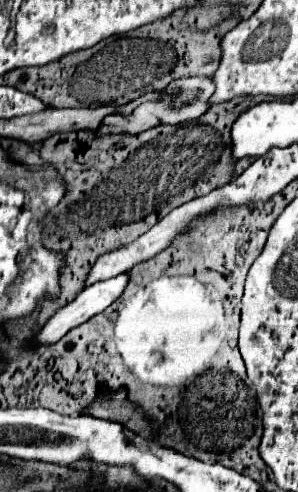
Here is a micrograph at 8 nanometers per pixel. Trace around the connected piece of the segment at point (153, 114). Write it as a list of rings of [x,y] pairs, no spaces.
[[[188,76],[180,78],[176,82],[170,82],[162,90],[164,98],[156,102],[142,102],[132,114],[108,114],[104,118],[104,126],[96,128],[96,136],[112,136],[112,134],[140,134],[144,130],[150,130],[160,124],[180,124],[180,122],[190,122],[192,118],[200,118],[200,114],[206,114],[210,104],[208,96],[214,94],[214,82],[210,78],[202,76]]]

